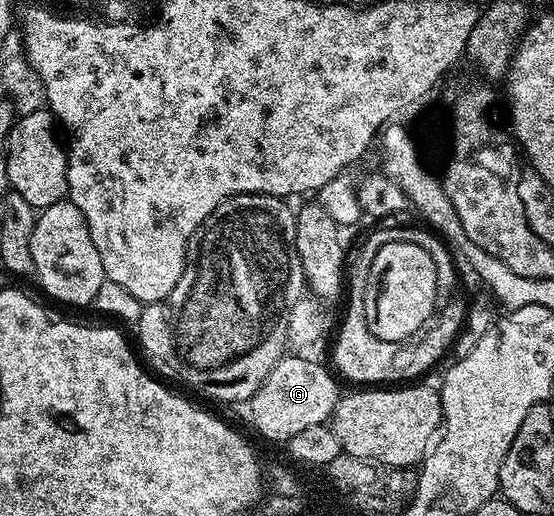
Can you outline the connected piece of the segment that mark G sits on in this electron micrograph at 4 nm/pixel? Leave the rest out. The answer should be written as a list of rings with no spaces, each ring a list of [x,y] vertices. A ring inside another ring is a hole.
[[[282,357],[248,403],[255,428],[268,441],[286,444],[292,436],[296,436],[296,432],[304,432],[304,428],[329,423],[333,419],[334,409],[338,407],[340,389],[339,379],[327,370],[320,363],[309,362],[306,358]]]

